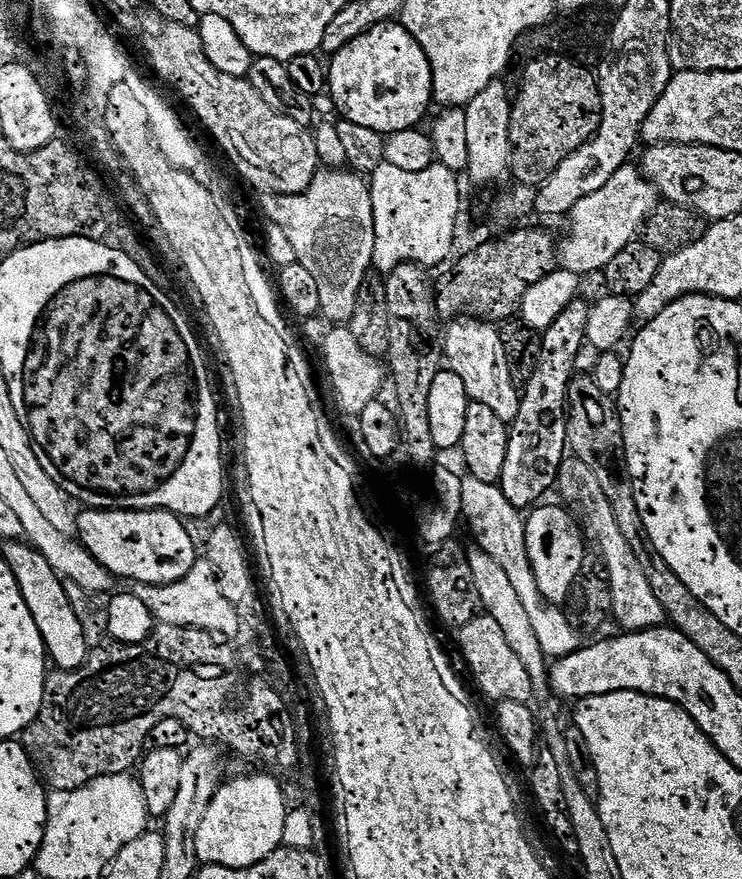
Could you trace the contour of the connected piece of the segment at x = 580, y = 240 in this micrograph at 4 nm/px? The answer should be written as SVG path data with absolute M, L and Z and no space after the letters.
M625 166L617 170L612 178L606 182L606 186L595 191L588 197L582 198L573 206L570 213L572 225L568 228L568 237L558 244L558 264L561 269L572 271L578 277L587 277L587 272L603 273L607 264L624 246L637 239L640 225L653 215L658 193L652 184L644 177L639 167Z

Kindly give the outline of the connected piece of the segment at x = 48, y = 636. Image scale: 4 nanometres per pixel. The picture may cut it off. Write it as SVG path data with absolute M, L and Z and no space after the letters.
M8 542L3 545L2 558L7 562L18 586L22 598L44 643L44 650L49 661L62 671L72 671L80 667L90 649L90 642L84 637L84 628L64 593L65 585L51 566L37 554L36 549L24 542Z

